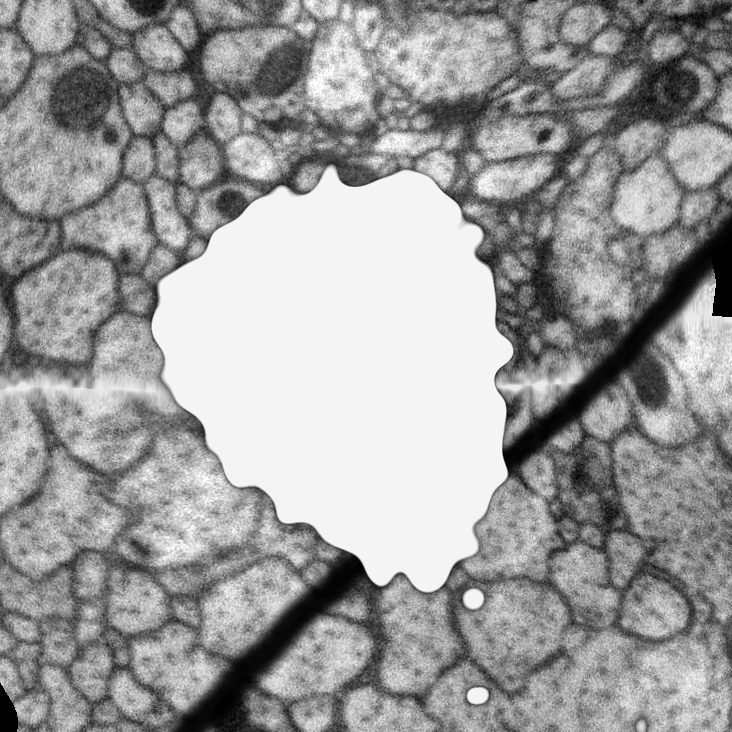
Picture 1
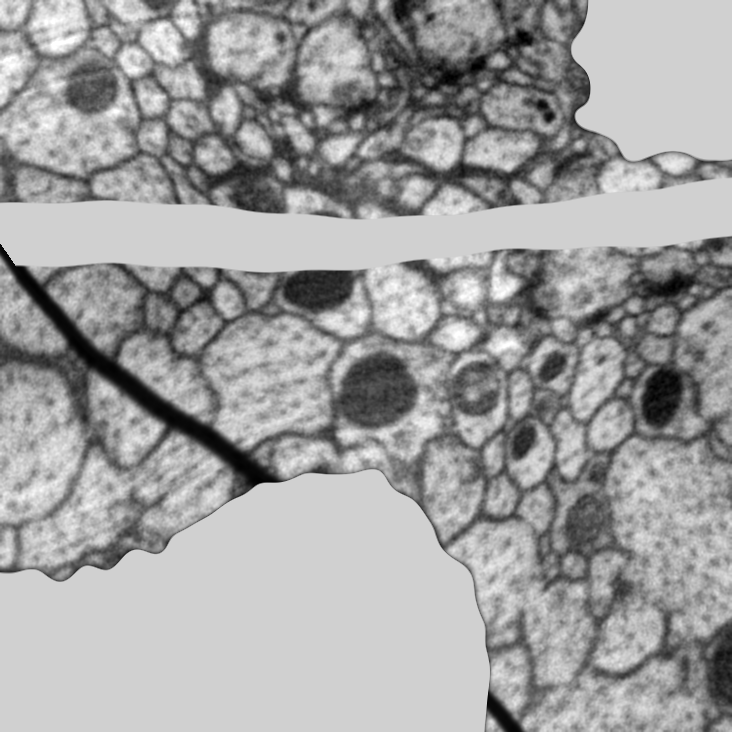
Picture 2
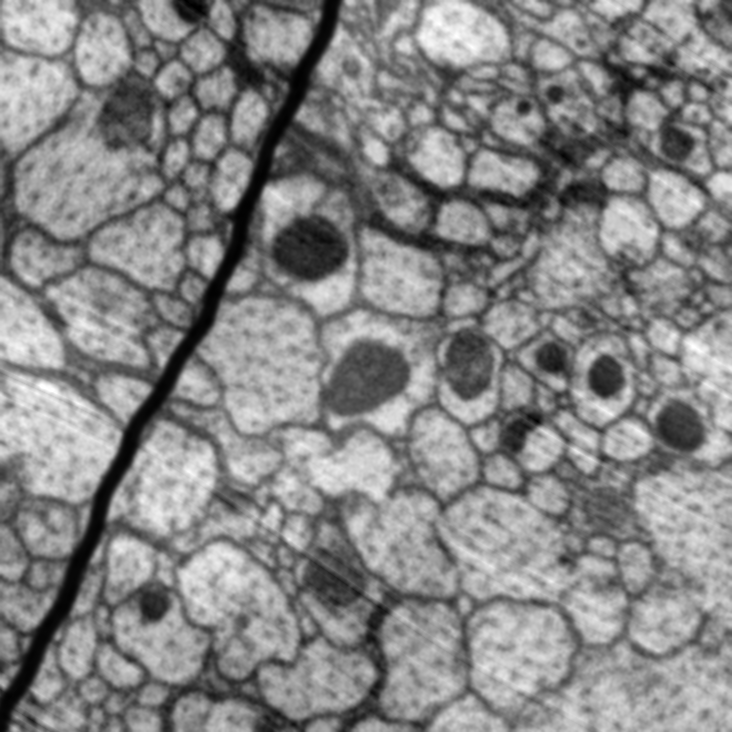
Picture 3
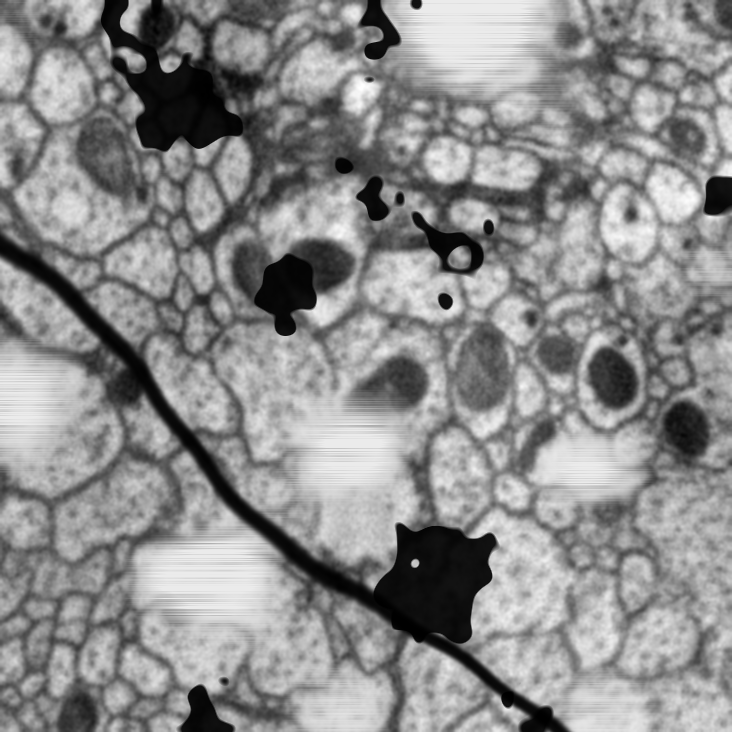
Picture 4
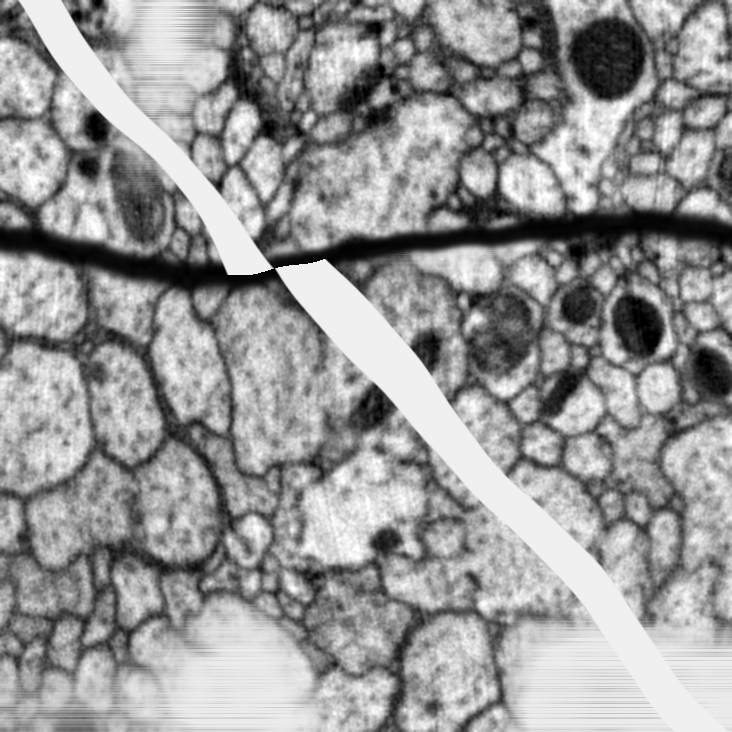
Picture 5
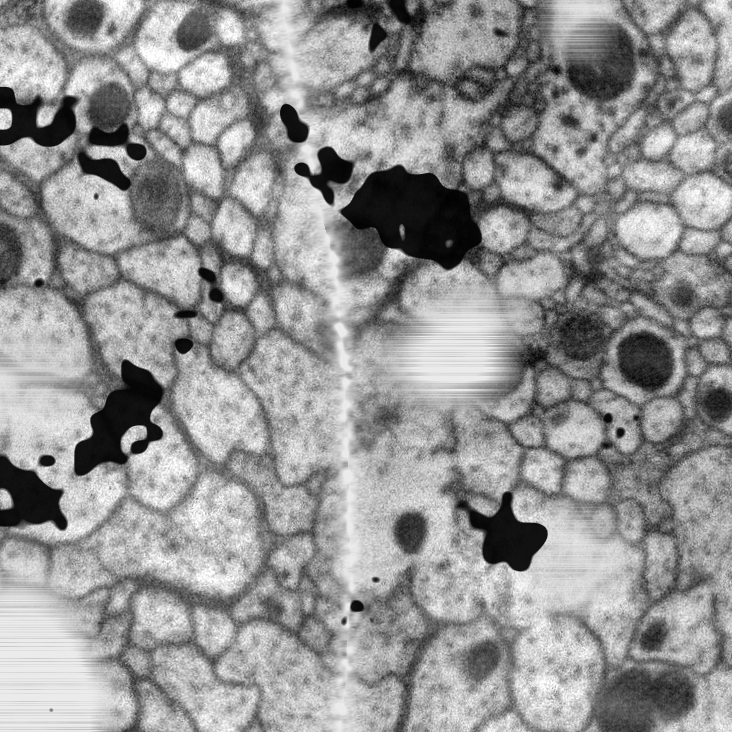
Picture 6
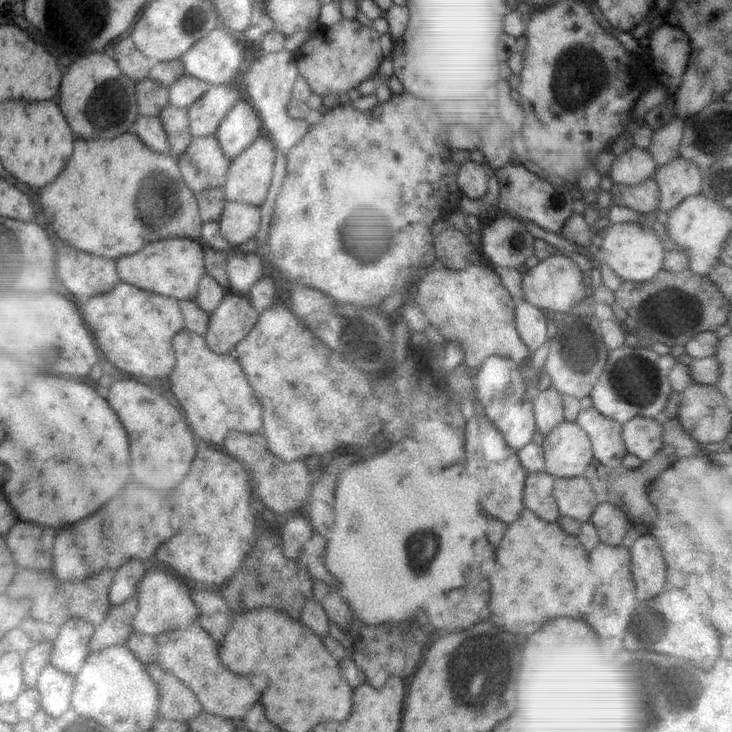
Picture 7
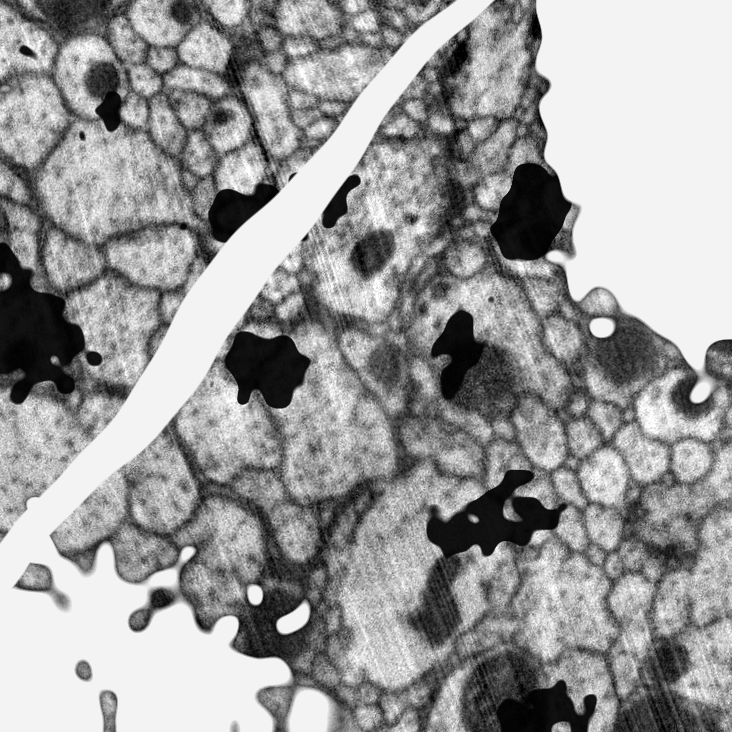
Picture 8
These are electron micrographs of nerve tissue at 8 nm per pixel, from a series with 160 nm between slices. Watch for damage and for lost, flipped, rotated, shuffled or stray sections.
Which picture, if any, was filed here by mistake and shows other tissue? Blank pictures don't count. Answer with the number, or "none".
none

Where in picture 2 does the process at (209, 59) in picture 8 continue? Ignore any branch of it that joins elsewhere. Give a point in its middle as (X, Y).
(166, 43)

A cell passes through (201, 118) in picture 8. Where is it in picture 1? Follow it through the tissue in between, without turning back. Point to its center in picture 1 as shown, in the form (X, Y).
(170, 89)

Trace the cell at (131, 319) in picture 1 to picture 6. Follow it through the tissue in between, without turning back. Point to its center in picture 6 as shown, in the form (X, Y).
(219, 411)

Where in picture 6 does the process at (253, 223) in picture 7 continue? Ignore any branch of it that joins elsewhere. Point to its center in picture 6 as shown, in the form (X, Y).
(234, 229)

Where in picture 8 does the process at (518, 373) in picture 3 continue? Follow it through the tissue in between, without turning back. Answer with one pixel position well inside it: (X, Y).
(584, 440)

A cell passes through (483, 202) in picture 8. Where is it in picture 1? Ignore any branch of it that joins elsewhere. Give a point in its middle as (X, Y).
(435, 172)

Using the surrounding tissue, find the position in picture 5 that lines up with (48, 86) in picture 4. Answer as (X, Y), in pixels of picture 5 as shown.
(62, 99)

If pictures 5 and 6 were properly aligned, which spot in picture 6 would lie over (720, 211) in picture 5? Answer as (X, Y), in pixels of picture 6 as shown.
(720, 184)

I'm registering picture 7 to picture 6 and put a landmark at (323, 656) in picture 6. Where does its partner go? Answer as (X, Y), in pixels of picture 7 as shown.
(315, 630)

